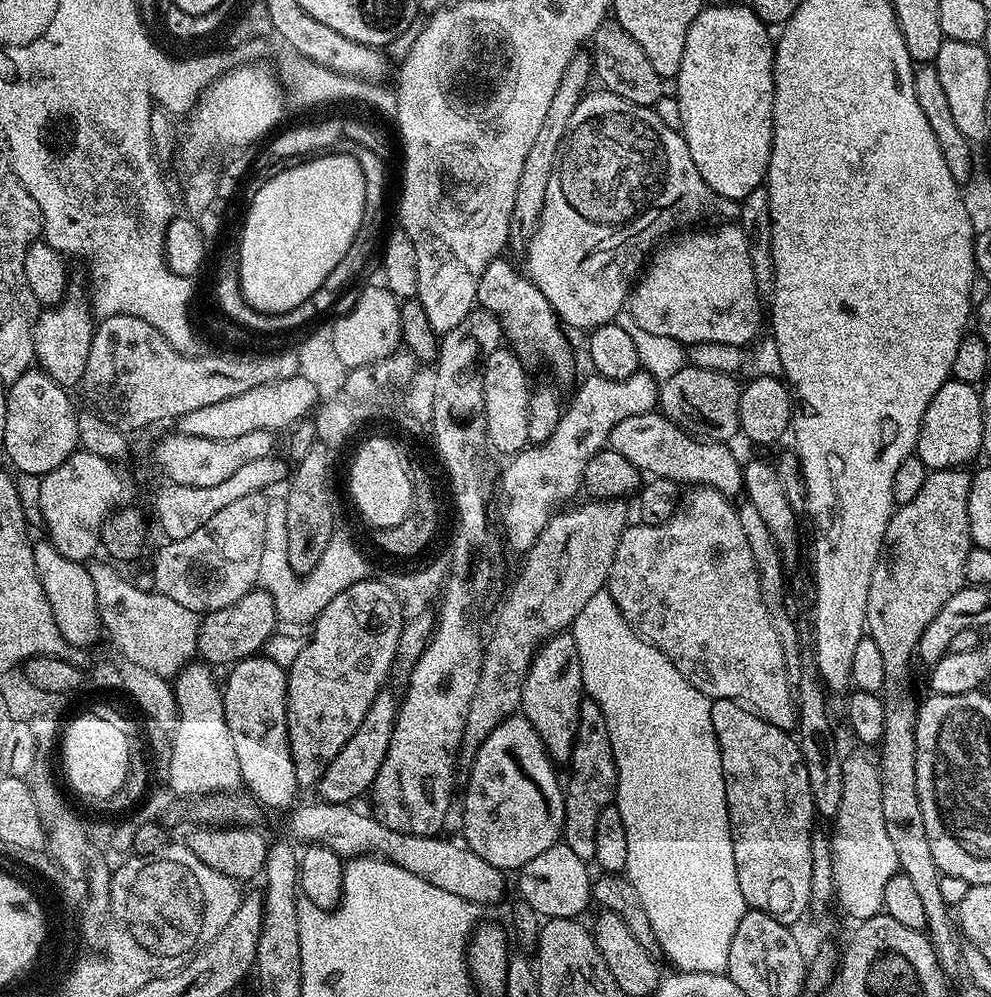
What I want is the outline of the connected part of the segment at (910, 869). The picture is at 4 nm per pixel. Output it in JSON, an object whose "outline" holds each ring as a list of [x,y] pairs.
{"outline":[[[938,468],[929,471],[926,482],[922,482],[922,490],[918,490],[918,495],[915,498],[910,498],[910,502],[899,505],[899,507],[893,511],[892,517],[890,518],[890,526],[886,526],[884,551],[881,552],[880,560],[874,566],[874,574],[870,578],[870,594],[866,594],[866,632],[867,635],[871,636],[873,642],[878,645],[878,650],[882,654],[882,662],[886,665],[886,674],[888,675],[888,682],[886,685],[886,703],[884,706],[884,709],[886,710],[886,730],[882,730],[882,739],[878,745],[883,821],[886,822],[887,837],[890,838],[891,845],[894,846],[895,853],[898,858],[899,871],[904,872],[906,874],[906,878],[910,878],[910,883],[914,885],[919,897],[922,898],[922,906],[926,914],[926,922],[924,923],[926,935],[929,942],[932,944],[932,949],[938,958],[940,967],[948,974],[952,974],[952,971],[954,971],[955,968],[957,971],[958,965],[960,964],[960,946],[962,942],[958,937],[958,928],[953,918],[953,911],[950,909],[949,904],[942,898],[942,890],[938,886],[942,873],[938,865],[934,862],[934,854],[930,854],[930,838],[926,838],[926,822],[922,818],[922,802],[918,802],[918,774],[916,773],[916,714],[918,711],[918,700],[915,700],[912,696],[904,696],[903,688],[904,679],[907,678],[908,671],[911,670],[912,664],[914,665],[916,647],[922,638],[922,634],[926,630],[926,626],[930,626],[930,622],[934,622],[934,614],[938,614],[938,610],[942,610],[942,606],[946,606],[946,602],[950,602],[950,598],[954,598],[954,594],[958,594],[958,590],[965,587],[966,584],[964,578],[964,571],[966,570],[966,554],[970,554],[970,550],[974,546],[972,543],[972,535],[970,534],[970,518],[968,517],[968,491],[970,490],[971,481],[972,472],[965,470],[964,468]]]}

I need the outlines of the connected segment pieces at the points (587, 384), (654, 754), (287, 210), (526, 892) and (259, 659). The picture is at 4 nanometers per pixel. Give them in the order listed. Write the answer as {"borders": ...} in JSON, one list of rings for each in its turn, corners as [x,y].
{"borders":[[[[643,370],[630,378],[611,380],[588,374],[576,388],[572,401],[560,413],[558,427],[544,444],[532,444],[507,461],[500,476],[500,524],[508,544],[519,554],[527,553],[542,534],[548,520],[572,495],[581,491],[586,462],[606,447],[610,430],[634,414],[646,414],[657,407],[660,398],[658,381]]],[[[607,590],[594,594],[586,606],[582,606],[582,614],[573,622],[570,629],[574,642],[578,646],[578,662],[582,666],[582,682],[584,694],[602,710],[606,718],[606,730],[610,730],[610,746],[614,750],[614,762],[618,782],[616,783],[616,808],[622,814],[622,826],[626,826],[626,874],[630,882],[638,889],[638,898],[642,898],[642,906],[646,906],[646,914],[650,917],[650,926],[656,935],[659,951],[668,955],[668,960],[681,972],[719,972],[723,973],[730,958],[730,938],[734,938],[734,930],[738,930],[738,922],[742,922],[746,905],[742,898],[742,890],[738,886],[738,874],[734,866],[734,846],[732,845],[732,827],[728,821],[728,803],[726,802],[726,782],[722,774],[722,758],[718,738],[714,734],[714,722],[710,722],[712,701],[703,696],[694,686],[690,686],[682,673],[658,650],[648,643],[643,636],[624,621],[614,598]]],[[[317,154],[303,162],[293,163],[280,174],[276,174],[269,181],[261,183],[258,190],[252,196],[252,201],[248,204],[248,217],[244,220],[244,229],[240,232],[240,252],[238,259],[240,261],[240,285],[242,294],[246,298],[249,309],[253,313],[268,312],[267,314],[292,314],[300,308],[316,291],[320,292],[326,282],[326,276],[330,274],[334,266],[338,265],[343,255],[350,250],[351,244],[358,234],[358,228],[362,225],[364,207],[366,206],[366,181],[363,178],[362,169],[354,157],[343,154]]],[[[557,842],[550,846],[550,850],[542,850],[538,858],[530,858],[515,873],[516,888],[519,899],[526,901],[532,909],[542,918],[553,920],[554,918],[566,918],[575,920],[583,917],[588,904],[593,903],[592,881],[593,873],[588,873],[589,861],[578,858],[570,846]]],[[[257,654],[231,665],[227,672],[228,677],[222,680],[226,726],[230,726],[230,739],[234,741],[234,751],[238,753],[238,770],[243,787],[247,789],[252,799],[265,809],[291,809],[298,800],[296,797],[298,785],[294,774],[294,758],[290,754],[288,741],[287,671],[265,654]]]]}

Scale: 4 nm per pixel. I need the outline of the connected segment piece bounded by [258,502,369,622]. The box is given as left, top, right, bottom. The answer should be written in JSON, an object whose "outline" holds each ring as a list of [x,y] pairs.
{"outline":[[[272,502],[269,514],[266,516],[265,545],[262,549],[262,562],[259,577],[259,587],[274,598],[277,617],[284,620],[315,621],[322,610],[334,598],[334,594],[342,594],[346,586],[365,579],[369,575],[368,564],[364,556],[348,540],[334,538],[322,554],[318,566],[307,574],[299,576],[290,566],[288,551],[286,550],[286,510],[283,503]]]}

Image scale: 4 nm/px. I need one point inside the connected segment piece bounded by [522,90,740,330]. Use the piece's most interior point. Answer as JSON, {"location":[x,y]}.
{"location":[623,178]}

